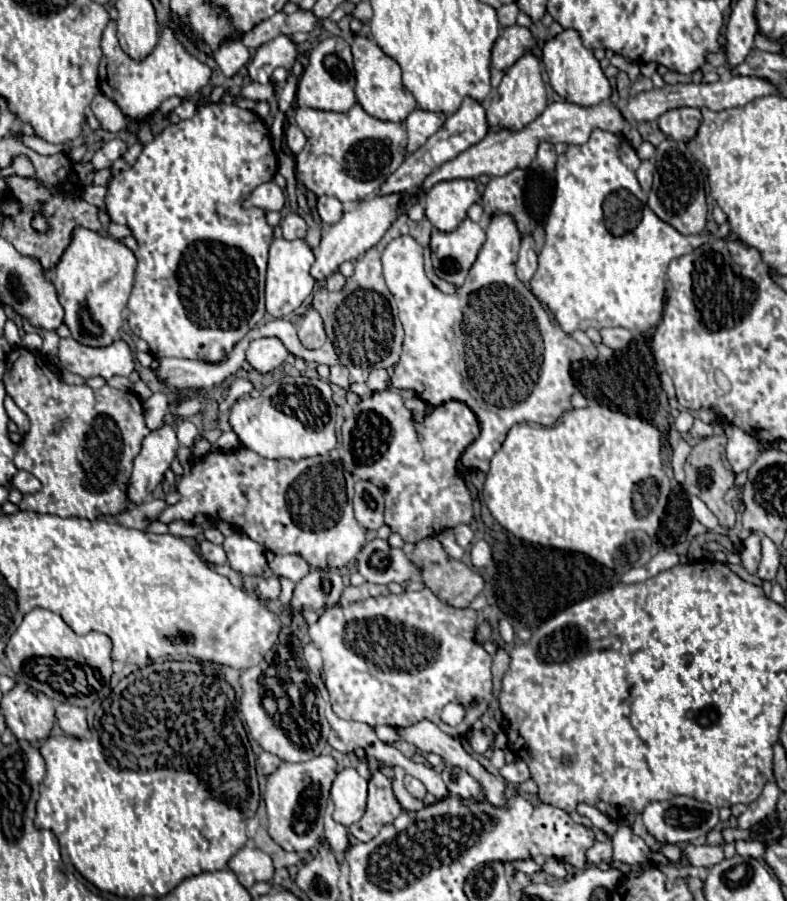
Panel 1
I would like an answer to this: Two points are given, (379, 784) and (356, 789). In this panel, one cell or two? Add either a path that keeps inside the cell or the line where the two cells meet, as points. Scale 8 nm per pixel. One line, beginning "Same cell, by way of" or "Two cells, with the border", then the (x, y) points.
Two cells, with the border (349, 828), (350, 825), (353, 825), (354, 823), (360, 821), (362, 815), (364, 815), (365, 813), (365, 808), (367, 805), (367, 780)

